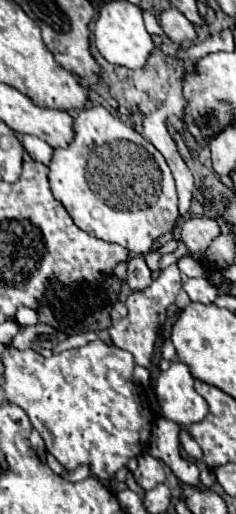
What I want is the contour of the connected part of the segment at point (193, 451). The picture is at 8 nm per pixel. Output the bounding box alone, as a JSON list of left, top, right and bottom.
[180,427,202,461]

